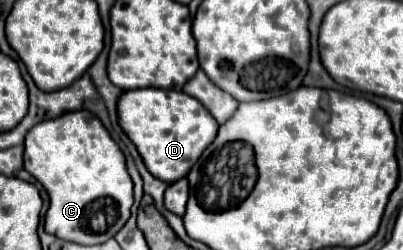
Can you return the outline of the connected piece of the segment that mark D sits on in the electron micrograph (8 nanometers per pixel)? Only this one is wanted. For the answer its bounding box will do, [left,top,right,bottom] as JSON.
[117,87,219,183]

